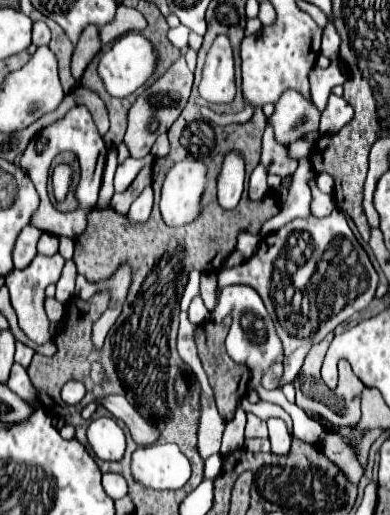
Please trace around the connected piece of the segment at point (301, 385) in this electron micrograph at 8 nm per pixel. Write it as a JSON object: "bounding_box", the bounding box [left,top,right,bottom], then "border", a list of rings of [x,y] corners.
{"bounding_box":[295,339,331,417],"border":[[[323,339],[321,343],[313,345],[311,351],[305,357],[305,363],[295,377],[295,389],[297,389],[297,405],[303,411],[321,411],[321,415],[329,417],[329,389],[321,381],[321,363],[327,353],[331,339]]]}

